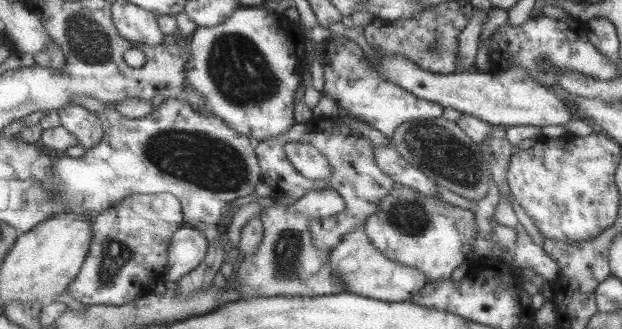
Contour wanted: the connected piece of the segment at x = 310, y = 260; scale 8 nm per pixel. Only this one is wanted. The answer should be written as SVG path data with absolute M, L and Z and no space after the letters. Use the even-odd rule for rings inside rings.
M309 190L305 196L296 200L293 204L274 204L264 208L262 219L264 220L267 240L261 246L259 253L255 257L245 256L245 260L239 269L237 288L241 291L240 299L251 301L261 296L329 296L329 294L341 294L347 292L346 284L340 276L334 276L330 268L330 254L332 252L322 252L314 246L309 231L309 222L319 218L319 204L323 202L323 192L319 190Z

